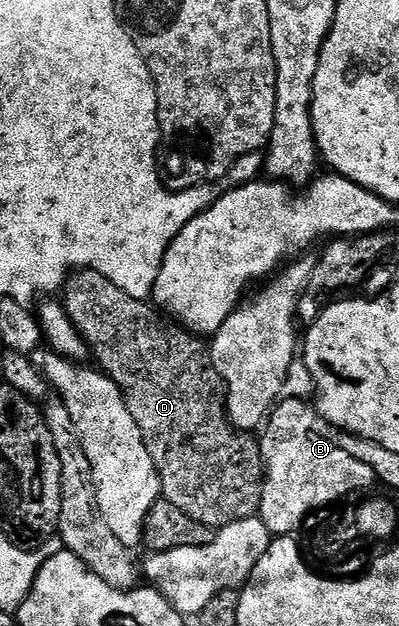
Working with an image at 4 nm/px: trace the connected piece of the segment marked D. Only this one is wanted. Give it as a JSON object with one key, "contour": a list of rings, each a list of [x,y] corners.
{"contour":[[[73,271],[62,288],[62,304],[94,357],[96,355],[100,361],[99,370],[115,381],[134,421],[138,421],[160,474],[163,498],[207,527],[219,529],[234,525],[234,521],[253,518],[260,510],[264,492],[264,458],[260,452],[260,439],[255,434],[236,430],[228,420],[224,379],[212,363],[209,344],[201,336],[193,335],[181,324],[165,317],[151,302],[118,289],[114,281],[102,277],[102,273],[97,271]]]}

